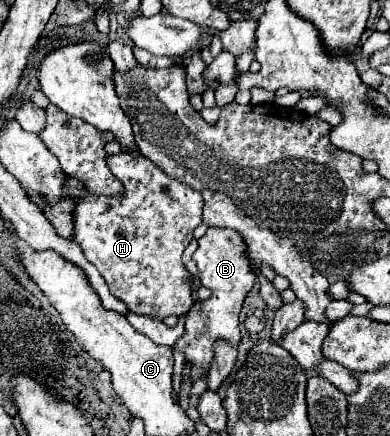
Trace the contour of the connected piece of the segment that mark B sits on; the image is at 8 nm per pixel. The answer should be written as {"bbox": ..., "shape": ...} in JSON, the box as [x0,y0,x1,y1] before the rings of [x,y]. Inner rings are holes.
{"bbox":[176,228,256,380],"shape":[[[208,228],[206,234],[198,240],[198,250],[194,252],[194,262],[198,266],[198,272],[200,272],[200,280],[202,280],[202,286],[210,288],[212,290],[212,298],[206,300],[206,302],[196,302],[190,312],[188,312],[188,318],[186,318],[186,334],[176,342],[176,346],[186,354],[186,362],[192,364],[192,380],[198,380],[204,372],[210,370],[210,362],[214,358],[212,354],[212,346],[218,338],[224,338],[228,340],[234,348],[238,346],[240,342],[240,322],[238,322],[238,316],[240,316],[240,308],[244,304],[244,298],[246,294],[252,290],[254,282],[256,282],[256,276],[252,272],[252,262],[248,258],[248,248],[244,246],[244,238],[240,238],[240,234],[236,234],[236,230],[228,230],[228,228]]]}

